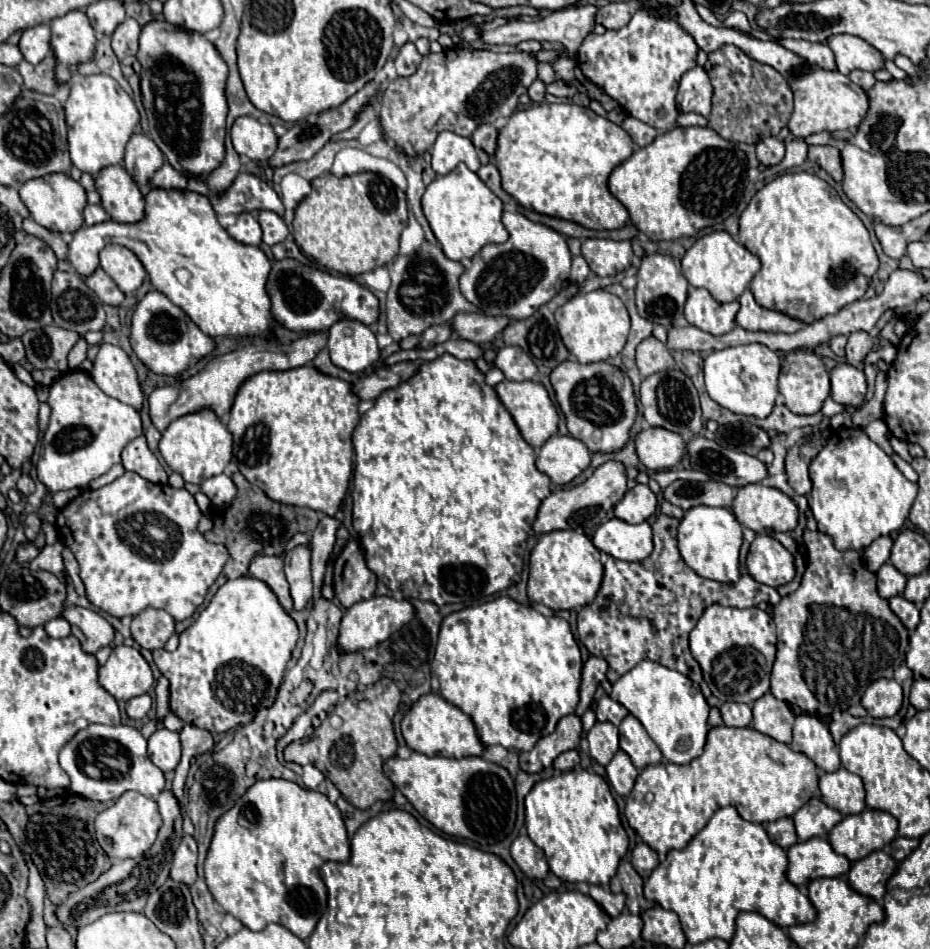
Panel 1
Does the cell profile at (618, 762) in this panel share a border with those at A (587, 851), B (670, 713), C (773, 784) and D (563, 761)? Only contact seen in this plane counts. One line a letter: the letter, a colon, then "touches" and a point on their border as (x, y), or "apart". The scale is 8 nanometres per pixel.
A: touches (609, 785)
B: apart
C: touches (633, 785)
D: apart

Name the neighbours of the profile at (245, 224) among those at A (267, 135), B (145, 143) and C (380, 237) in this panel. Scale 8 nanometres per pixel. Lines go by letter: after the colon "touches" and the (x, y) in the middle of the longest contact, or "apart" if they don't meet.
A: apart
B: apart
C: apart

